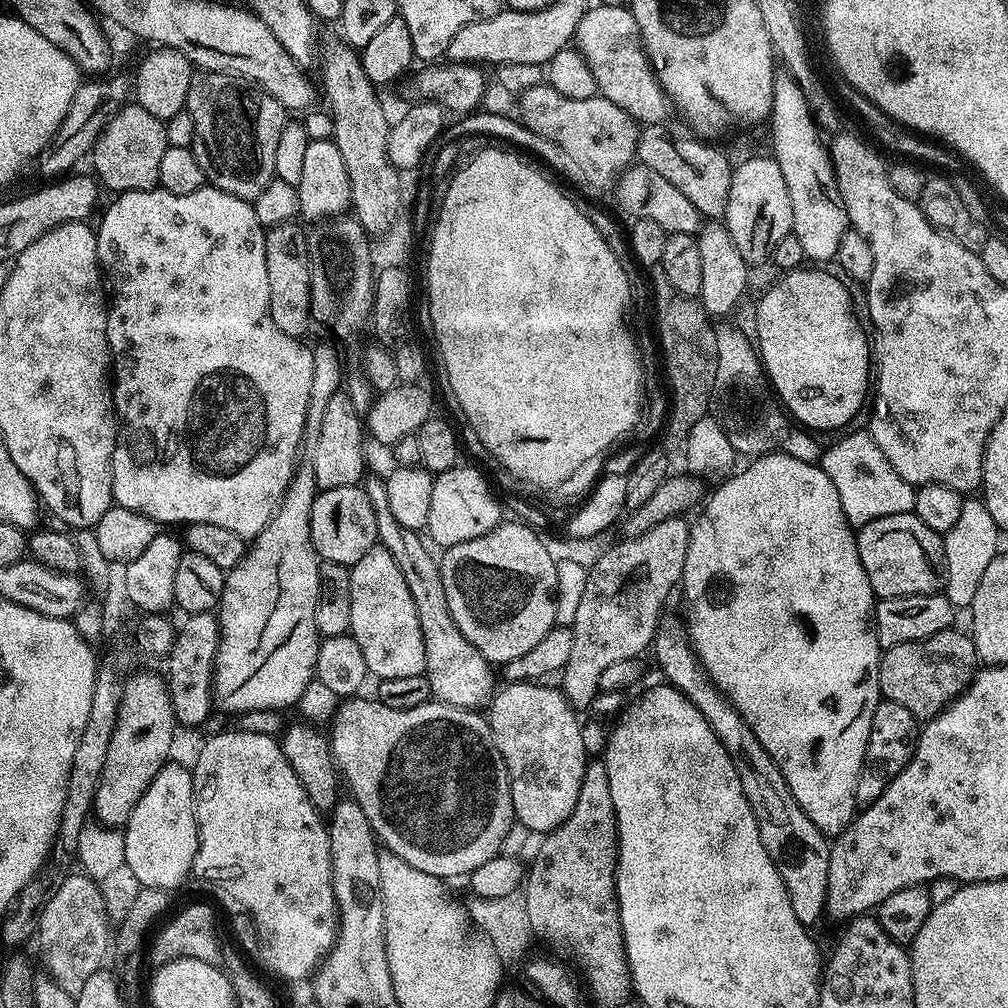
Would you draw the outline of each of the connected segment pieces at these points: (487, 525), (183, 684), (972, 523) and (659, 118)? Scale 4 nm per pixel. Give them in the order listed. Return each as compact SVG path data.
M457 466L445 472L435 473L430 490L430 518L426 536L437 549L458 546L458 542L478 538L495 528L501 520L500 504L496 501L487 478L478 469Z
M193 612L183 617L184 625L171 637L166 649L168 655L168 693L172 709L176 715L177 725L188 728L200 728L208 720L208 715L213 715L214 705L212 702L212 668L216 664L216 651L220 645L220 622L212 612Z
M978 498L965 499L957 525L943 537L946 575L944 595L958 610L971 607L978 583L1000 550L998 538L1000 538L999 528L994 518L990 517L990 512L986 510L983 501Z
M600 2L589 8L576 27L574 47L588 63L590 74L594 74L599 95L626 110L641 125L664 124L667 121L670 102L648 62L631 7L606 6Z

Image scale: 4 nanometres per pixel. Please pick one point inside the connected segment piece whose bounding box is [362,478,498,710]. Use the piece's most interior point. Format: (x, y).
(459, 674)

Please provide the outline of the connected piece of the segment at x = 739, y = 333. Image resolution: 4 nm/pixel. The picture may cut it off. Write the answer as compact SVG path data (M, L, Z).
M720 322L715 325L718 342L718 374L714 378L709 413L720 424L737 455L755 458L784 452L807 464L817 463L822 446L807 429L796 424L777 400L760 363L754 340L740 328Z

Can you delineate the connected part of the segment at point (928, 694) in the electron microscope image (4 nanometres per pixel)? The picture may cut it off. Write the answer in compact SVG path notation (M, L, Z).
M949 630L930 634L930 638L922 638L918 642L902 642L893 648L883 649L880 658L880 694L885 700L898 702L898 706L906 706L917 721L927 722L943 712L957 696L964 695L968 685L976 679L978 657L976 644L967 631Z

